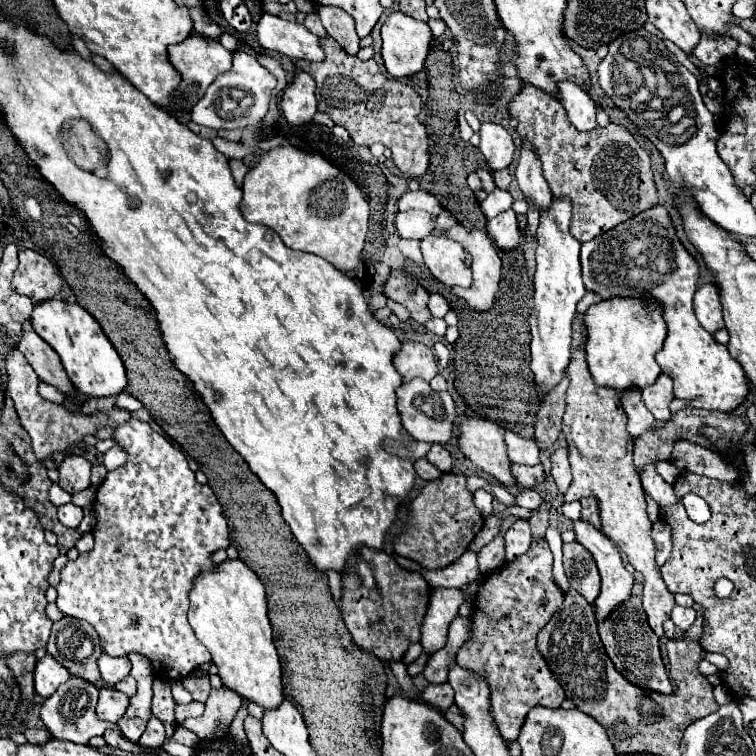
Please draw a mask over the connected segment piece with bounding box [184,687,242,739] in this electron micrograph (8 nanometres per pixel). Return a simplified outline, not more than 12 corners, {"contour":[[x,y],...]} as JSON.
{"contour":[[212,689],[204,713],[184,727],[200,739],[226,735],[242,697]]}

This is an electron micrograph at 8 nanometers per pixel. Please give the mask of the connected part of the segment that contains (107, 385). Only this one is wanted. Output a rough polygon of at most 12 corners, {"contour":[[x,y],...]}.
{"contour":[[38,303],[32,329],[86,397],[126,389],[126,369],[78,303]]}

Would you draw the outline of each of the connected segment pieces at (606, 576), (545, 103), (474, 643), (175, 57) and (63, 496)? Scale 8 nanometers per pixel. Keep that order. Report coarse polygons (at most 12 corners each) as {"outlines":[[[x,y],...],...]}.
{"outlines":[[[574,521],[576,541],[594,557],[602,589],[596,621],[630,599],[632,573],[602,531]],[[520,89],[510,115],[580,243],[658,203],[650,155],[624,127],[582,133]],[[546,539],[480,581],[456,661],[516,741],[564,689],[536,649],[560,609]],[[190,35],[168,47],[182,73],[174,103],[186,113],[232,67],[218,39]],[[50,487],[50,501],[56,507],[72,501],[70,493],[56,487]]]}

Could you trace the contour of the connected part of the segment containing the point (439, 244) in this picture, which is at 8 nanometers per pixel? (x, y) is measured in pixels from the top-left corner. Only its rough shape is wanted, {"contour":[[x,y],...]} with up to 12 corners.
{"contour":[[448,237],[420,243],[424,263],[446,287],[468,287],[466,251]]}

